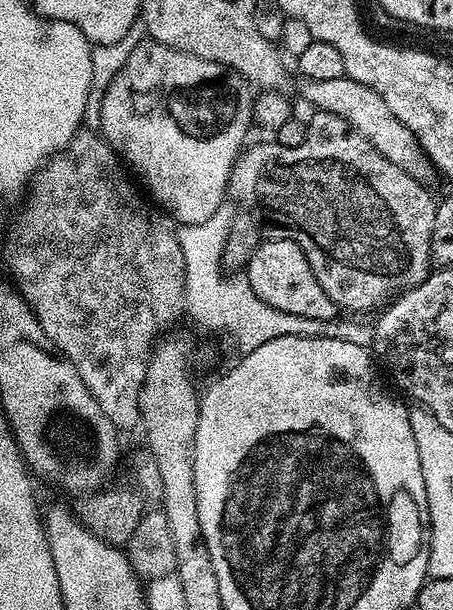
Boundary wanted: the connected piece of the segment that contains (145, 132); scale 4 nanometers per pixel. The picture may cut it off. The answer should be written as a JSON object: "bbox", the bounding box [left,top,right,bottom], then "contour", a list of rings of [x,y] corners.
{"bbox":[99,42,254,226],"contour":[[[143,42],[139,46],[135,46],[135,50],[131,50],[131,58],[127,58],[123,70],[119,70],[119,74],[115,74],[111,86],[107,86],[105,97],[103,98],[99,132],[100,135],[105,137],[105,141],[109,143],[109,147],[117,153],[118,157],[130,169],[133,167],[137,171],[138,177],[136,176],[136,179],[138,181],[141,179],[145,183],[146,189],[144,188],[144,191],[148,193],[152,203],[158,209],[164,210],[174,221],[177,219],[176,223],[181,226],[207,222],[207,218],[211,218],[211,214],[215,214],[215,210],[219,210],[219,206],[226,199],[229,175],[233,169],[233,163],[237,161],[238,156],[241,155],[246,147],[247,139],[245,140],[245,135],[248,134],[249,128],[251,129],[253,124],[253,97],[254,93],[251,91],[249,81],[242,78],[238,72],[232,72],[231,69],[225,68],[221,64],[207,62],[198,56],[192,56],[186,52],[180,52],[156,42]]]}

